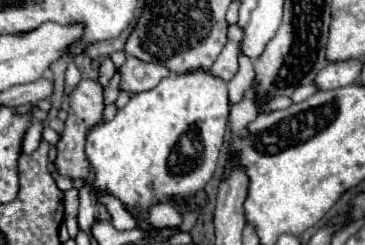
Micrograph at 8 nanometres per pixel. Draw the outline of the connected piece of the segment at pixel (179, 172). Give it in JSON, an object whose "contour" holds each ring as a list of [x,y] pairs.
{"contour":[[[203,69],[185,75],[169,75],[155,89],[131,95],[131,101],[117,111],[113,121],[97,125],[87,135],[85,155],[93,171],[93,189],[117,197],[137,221],[137,229],[149,229],[149,209],[157,203],[187,199],[201,191],[215,173],[219,151],[225,143],[229,115],[227,83],[207,75]]]}

